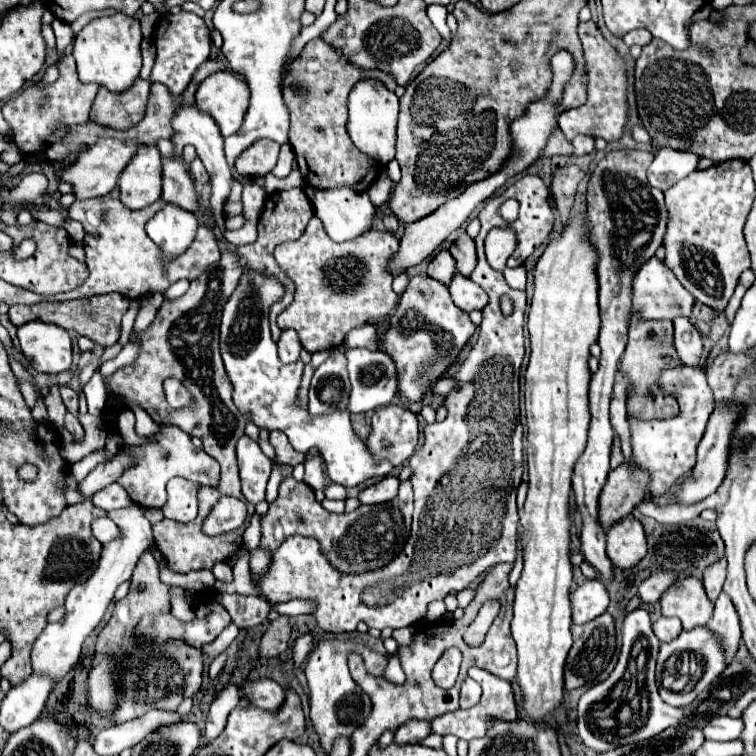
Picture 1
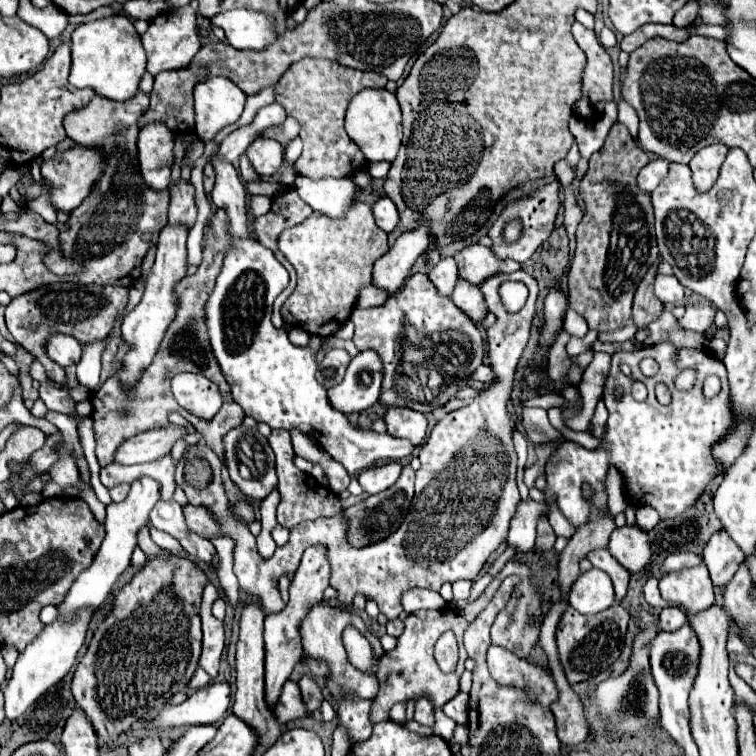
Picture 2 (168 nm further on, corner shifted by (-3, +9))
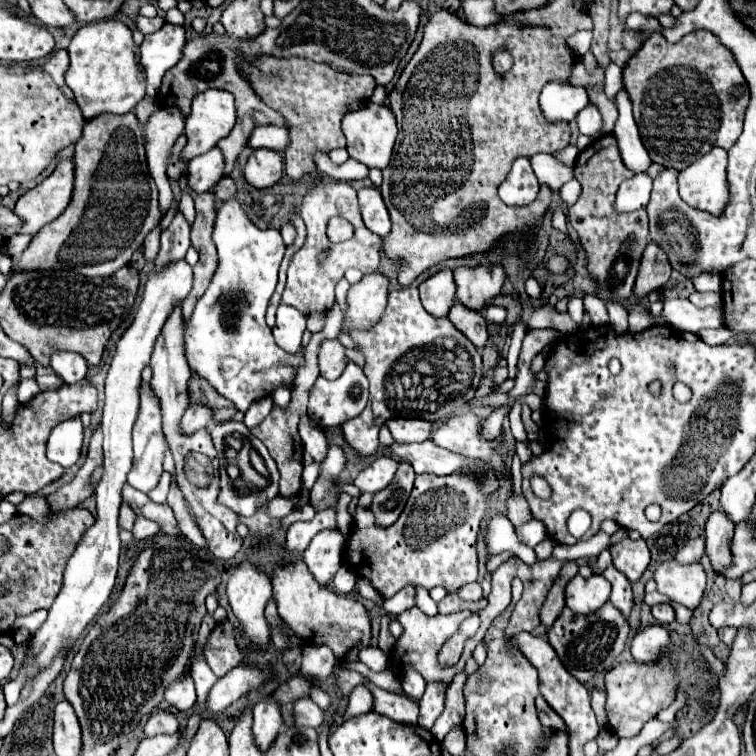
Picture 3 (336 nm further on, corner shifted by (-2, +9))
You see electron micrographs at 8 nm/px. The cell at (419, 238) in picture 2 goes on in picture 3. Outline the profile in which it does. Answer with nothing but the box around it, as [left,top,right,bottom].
[342,272,390,330]

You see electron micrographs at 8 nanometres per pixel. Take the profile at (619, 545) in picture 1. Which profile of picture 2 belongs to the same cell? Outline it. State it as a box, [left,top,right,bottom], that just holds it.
[609,526,651,572]

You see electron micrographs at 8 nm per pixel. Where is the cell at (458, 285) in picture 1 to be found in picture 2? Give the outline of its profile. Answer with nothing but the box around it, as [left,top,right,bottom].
[451,278,487,324]

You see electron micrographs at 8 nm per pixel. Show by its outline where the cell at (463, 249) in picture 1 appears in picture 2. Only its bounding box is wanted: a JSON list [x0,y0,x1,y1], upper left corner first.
[455,244,521,286]

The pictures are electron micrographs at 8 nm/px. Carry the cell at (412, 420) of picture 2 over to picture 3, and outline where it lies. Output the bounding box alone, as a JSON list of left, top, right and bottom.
[386,418,432,442]

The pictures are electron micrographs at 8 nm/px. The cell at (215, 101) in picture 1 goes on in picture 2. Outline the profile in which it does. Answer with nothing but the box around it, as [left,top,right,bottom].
[195,78,245,142]

